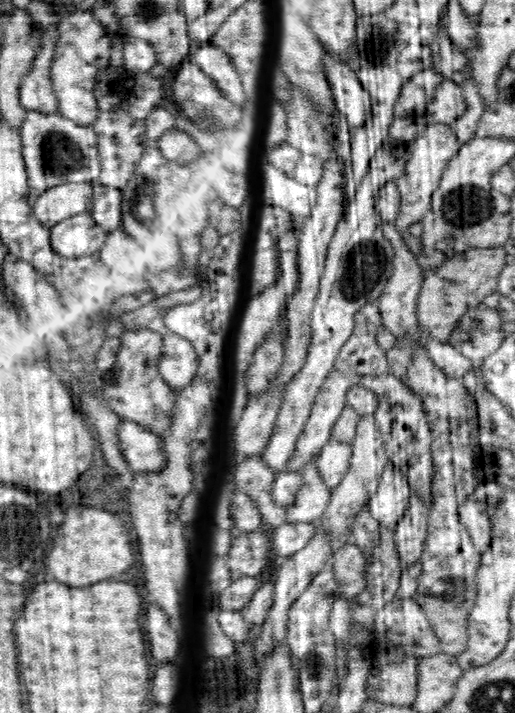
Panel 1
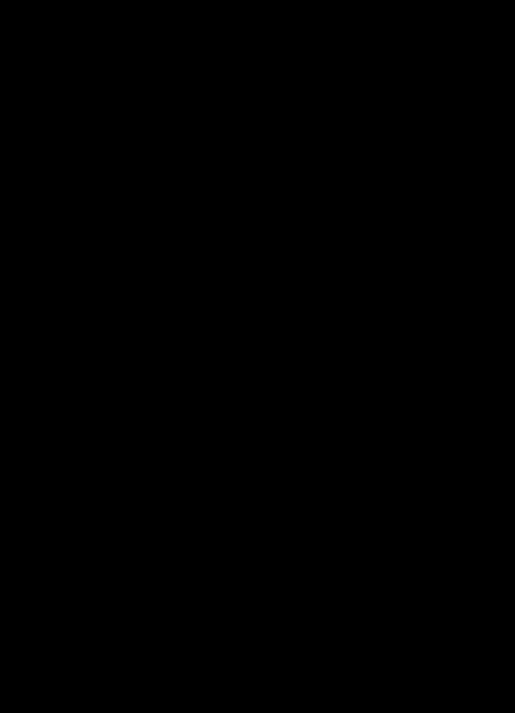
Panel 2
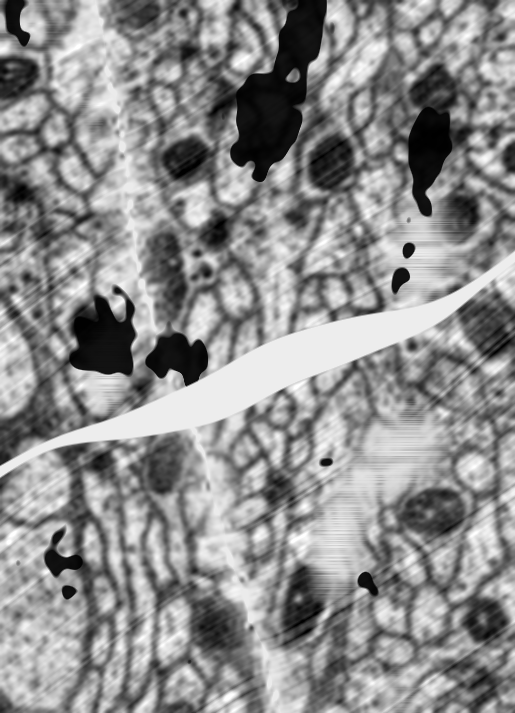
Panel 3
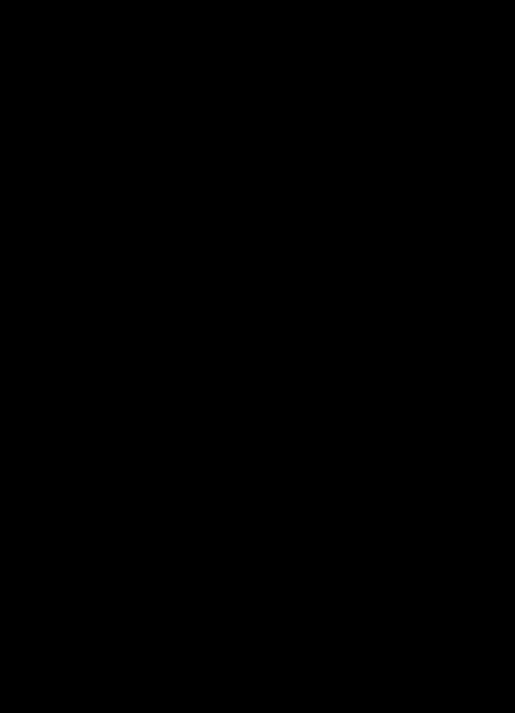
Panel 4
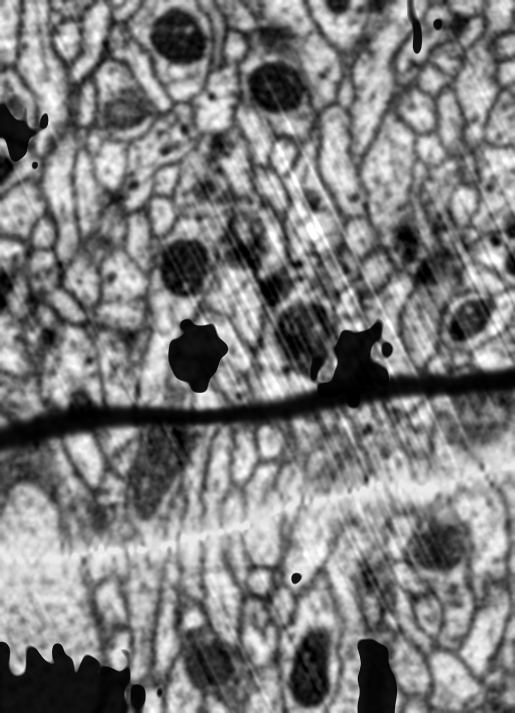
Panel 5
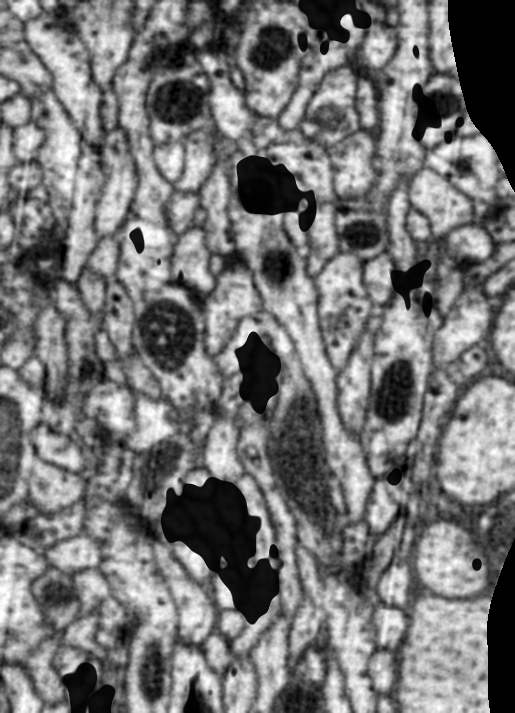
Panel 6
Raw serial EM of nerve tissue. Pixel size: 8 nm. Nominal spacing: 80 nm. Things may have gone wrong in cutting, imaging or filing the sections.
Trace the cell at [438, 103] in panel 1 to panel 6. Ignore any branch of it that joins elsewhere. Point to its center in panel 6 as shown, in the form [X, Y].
[28, 138]

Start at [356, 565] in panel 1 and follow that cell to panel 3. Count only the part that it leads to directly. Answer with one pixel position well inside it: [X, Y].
[359, 630]

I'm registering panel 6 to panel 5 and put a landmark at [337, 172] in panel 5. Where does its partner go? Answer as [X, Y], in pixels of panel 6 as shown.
[121, 184]

